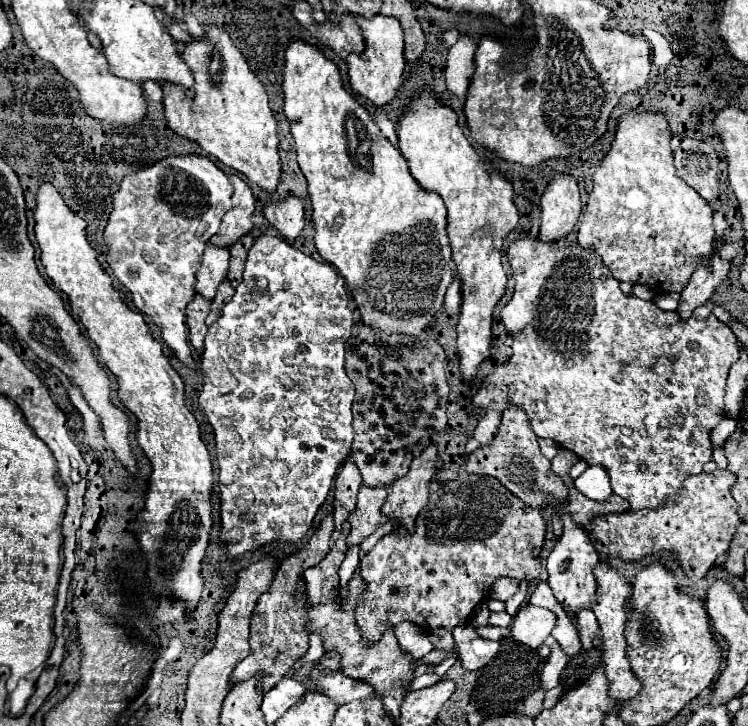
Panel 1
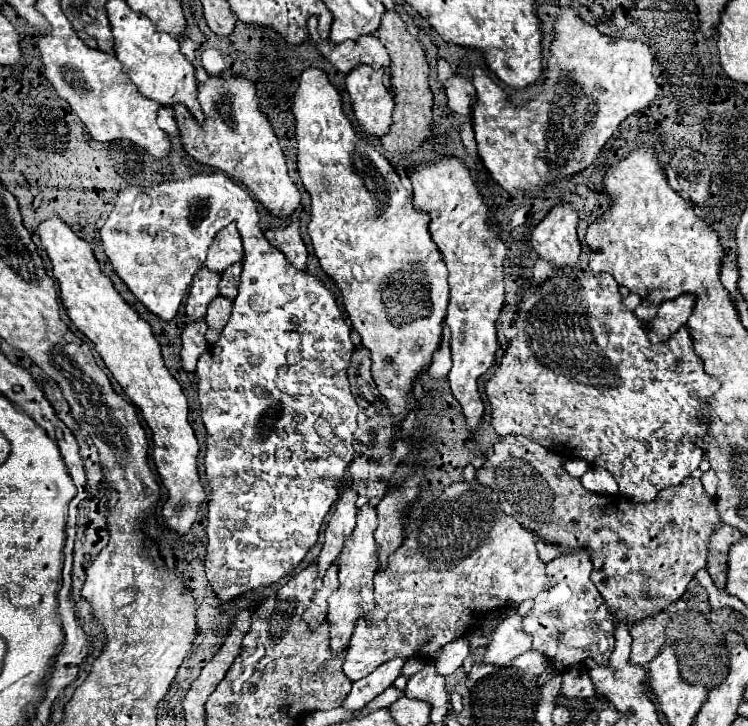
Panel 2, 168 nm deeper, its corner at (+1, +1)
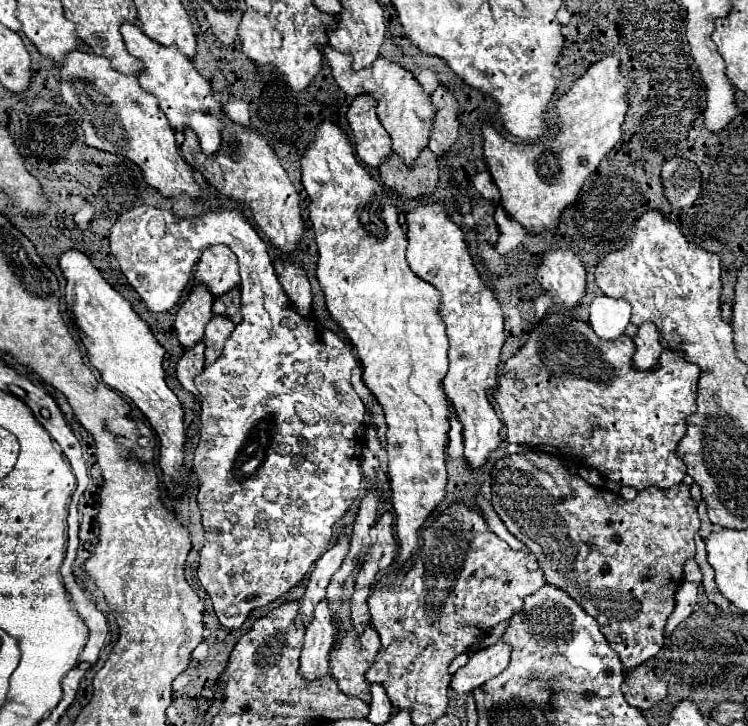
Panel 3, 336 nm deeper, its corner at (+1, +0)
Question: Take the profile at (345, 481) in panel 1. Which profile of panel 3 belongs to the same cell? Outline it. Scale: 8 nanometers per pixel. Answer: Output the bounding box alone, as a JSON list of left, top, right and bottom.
[299,530,349,624]

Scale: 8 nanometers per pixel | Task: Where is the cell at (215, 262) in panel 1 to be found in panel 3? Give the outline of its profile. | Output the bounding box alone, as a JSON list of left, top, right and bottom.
[175,286,213,348]

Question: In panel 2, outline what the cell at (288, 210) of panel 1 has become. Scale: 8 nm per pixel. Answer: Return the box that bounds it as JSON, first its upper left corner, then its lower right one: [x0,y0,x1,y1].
[265,221,307,271]

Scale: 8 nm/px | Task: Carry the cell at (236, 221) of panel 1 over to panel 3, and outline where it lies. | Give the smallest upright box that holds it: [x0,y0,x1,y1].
[195,246,239,296]

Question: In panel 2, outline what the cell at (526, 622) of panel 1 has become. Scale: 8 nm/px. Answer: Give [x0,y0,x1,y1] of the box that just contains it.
[481,613,531,667]

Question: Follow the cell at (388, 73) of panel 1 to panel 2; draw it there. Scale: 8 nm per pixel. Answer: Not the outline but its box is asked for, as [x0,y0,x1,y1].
[347,65,393,137]

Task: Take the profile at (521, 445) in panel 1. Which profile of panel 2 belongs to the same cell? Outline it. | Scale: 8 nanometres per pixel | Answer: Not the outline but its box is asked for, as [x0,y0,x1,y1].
[477,435,719,627]

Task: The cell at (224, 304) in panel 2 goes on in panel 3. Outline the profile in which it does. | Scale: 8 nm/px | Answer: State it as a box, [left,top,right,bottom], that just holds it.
[203,314,235,364]

